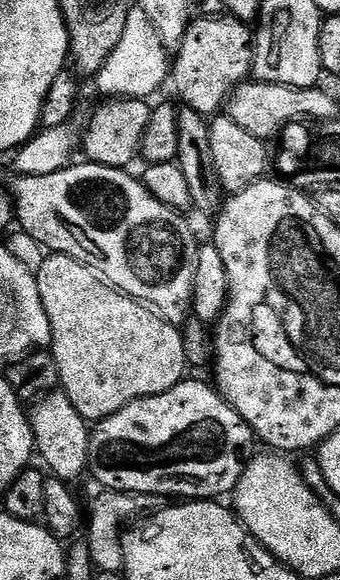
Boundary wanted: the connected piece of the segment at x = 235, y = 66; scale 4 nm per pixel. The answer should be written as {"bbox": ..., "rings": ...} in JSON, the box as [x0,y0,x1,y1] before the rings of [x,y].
{"bbox":[171,17,254,115],"rings":[[[194,17],[188,23],[181,42],[175,47],[175,57],[171,62],[171,86],[173,82],[181,97],[180,105],[197,114],[216,115],[224,107],[229,93],[250,77],[254,41],[254,31],[238,18]]]}

